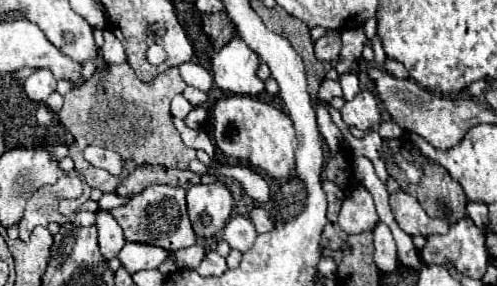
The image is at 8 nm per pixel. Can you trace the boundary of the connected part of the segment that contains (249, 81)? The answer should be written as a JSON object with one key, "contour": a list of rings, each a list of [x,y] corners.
{"contour":[[[232,38],[212,58],[214,84],[230,94],[258,96],[264,92],[264,82],[256,76],[258,56],[240,38]]]}

